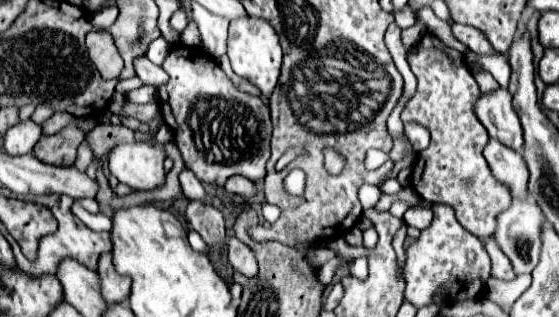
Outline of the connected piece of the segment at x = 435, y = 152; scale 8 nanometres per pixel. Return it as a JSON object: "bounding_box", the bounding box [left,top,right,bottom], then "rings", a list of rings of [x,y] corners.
{"bounding_box":[402,36,512,240],"rings":[[[436,36],[420,38],[420,42],[414,48],[410,48],[406,54],[410,70],[414,72],[414,76],[418,80],[418,88],[416,88],[416,94],[406,102],[406,106],[402,110],[402,122],[418,122],[418,124],[426,126],[432,136],[430,146],[426,150],[418,152],[418,156],[416,156],[416,164],[412,166],[414,178],[410,184],[424,200],[428,200],[432,204],[452,206],[458,222],[468,232],[478,236],[480,240],[486,240],[492,236],[496,216],[504,208],[508,208],[512,196],[510,196],[510,190],[492,176],[492,172],[482,156],[482,150],[488,142],[488,132],[482,128],[480,120],[476,120],[476,112],[474,112],[474,104],[480,98],[480,88],[478,88],[472,72],[468,70],[466,60],[460,60],[460,58],[462,58],[460,52],[446,48]]]}

